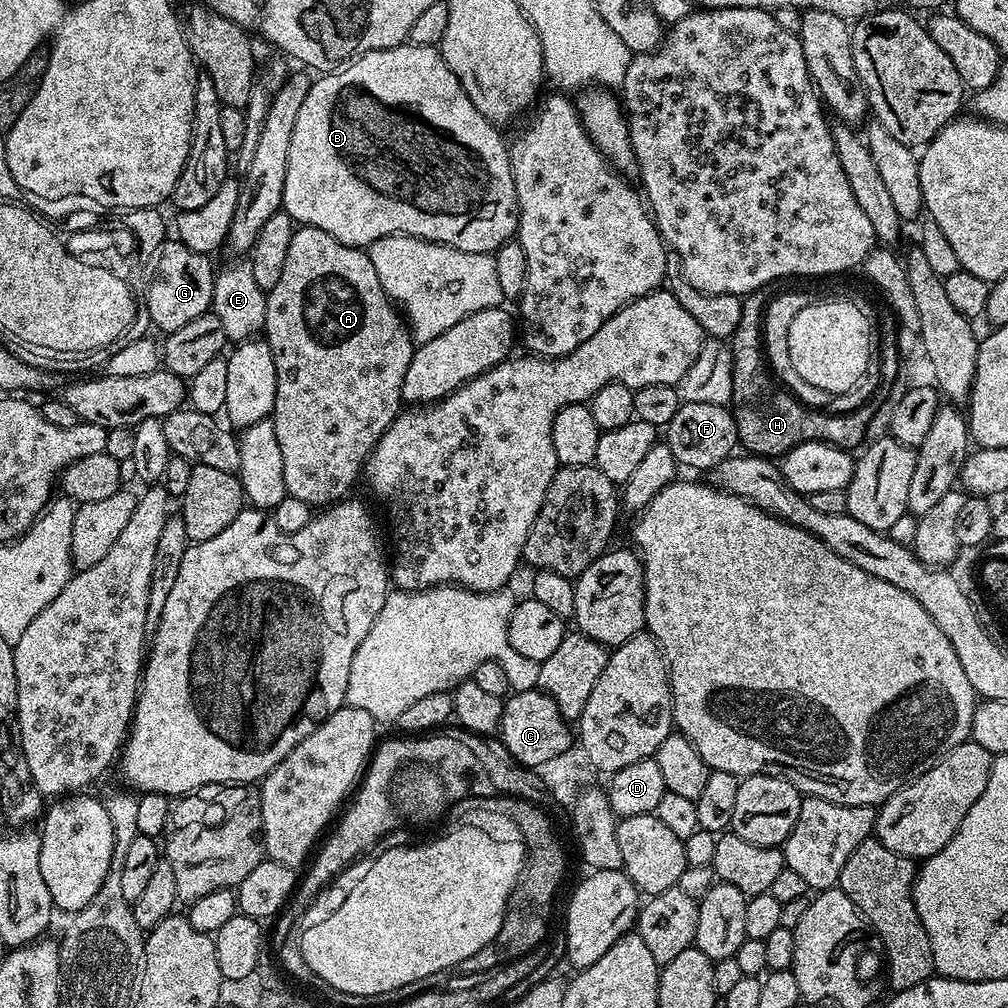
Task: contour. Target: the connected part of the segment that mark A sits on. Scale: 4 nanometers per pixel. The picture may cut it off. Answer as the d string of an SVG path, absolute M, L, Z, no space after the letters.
M297 227L294 238L290 238L290 250L286 253L286 263L278 277L278 286L274 286L267 294L263 335L274 354L274 370L278 374L278 390L270 418L274 422L274 434L278 434L278 446L282 450L282 474L286 478L286 490L288 495L298 498L298 502L306 502L313 506L331 506L343 501L351 493L348 491L356 478L358 480L361 477L362 465L367 461L372 447L378 443L384 431L396 421L402 411L402 382L406 378L406 370L410 370L410 358L414 351L412 334L405 317L398 311L397 305L388 297L382 286L378 270L374 270L374 262L370 262L367 251L338 242L330 234L326 234L326 230Z

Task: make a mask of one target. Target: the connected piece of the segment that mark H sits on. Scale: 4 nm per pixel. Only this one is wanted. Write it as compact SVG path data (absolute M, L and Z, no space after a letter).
M767 287L749 292L743 297L742 322L738 322L738 330L734 330L730 337L734 374L730 411L736 423L739 447L745 453L765 458L783 458L790 450L794 450L794 446L802 446L806 442L822 442L845 450L859 449L869 439L868 427L871 426L872 420L877 419L875 403L865 402L852 412L829 412L809 408L774 379L766 363L762 327L764 309L773 295L773 289Z

